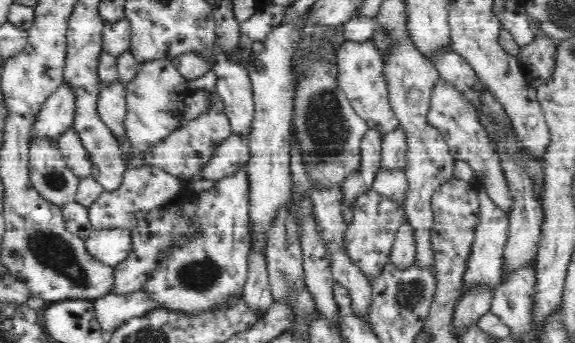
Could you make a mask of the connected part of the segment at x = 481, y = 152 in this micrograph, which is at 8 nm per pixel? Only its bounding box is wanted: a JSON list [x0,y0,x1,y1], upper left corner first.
[427,79,514,214]

